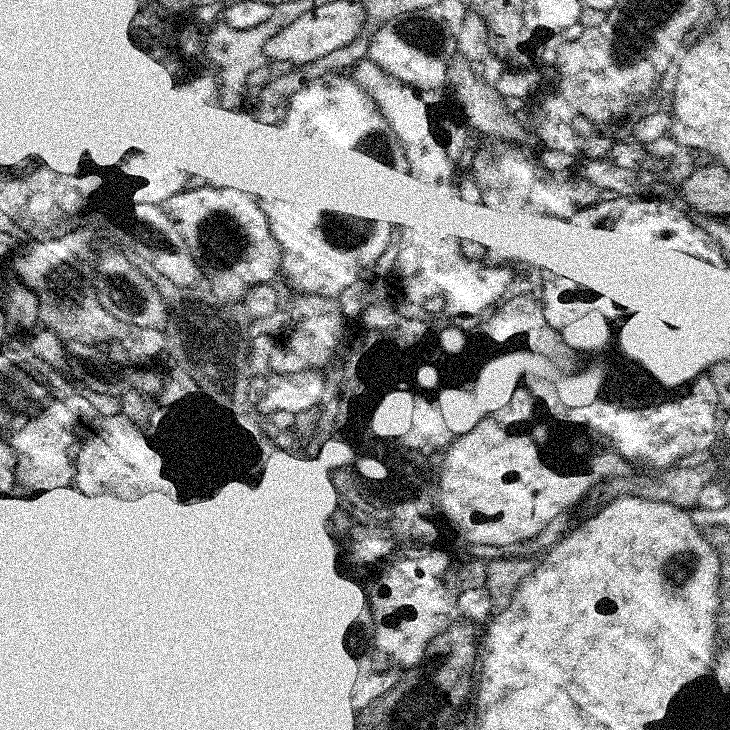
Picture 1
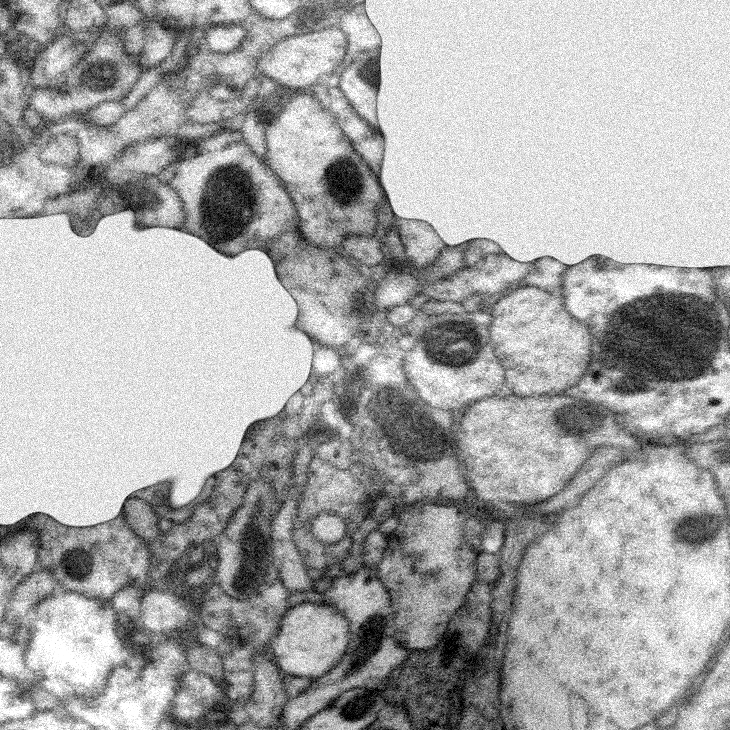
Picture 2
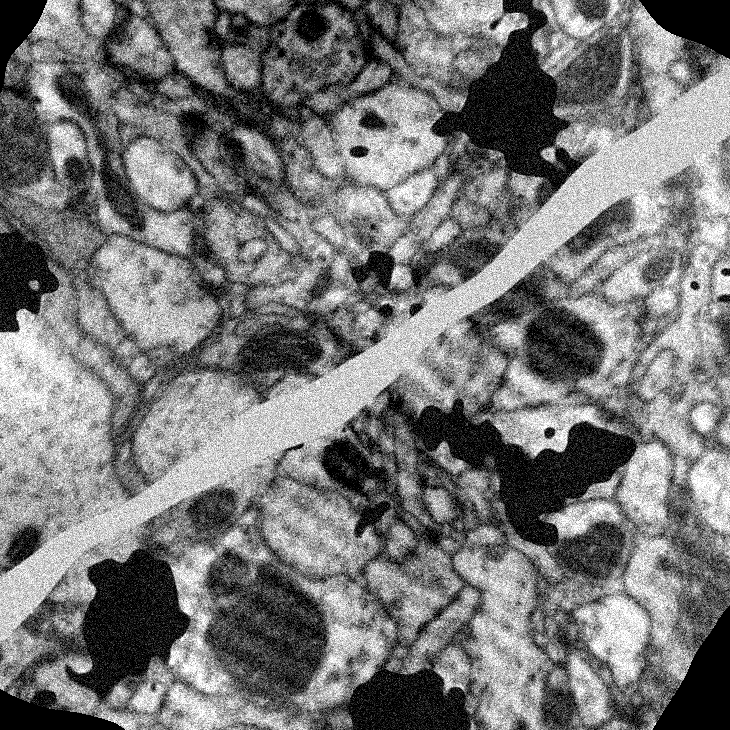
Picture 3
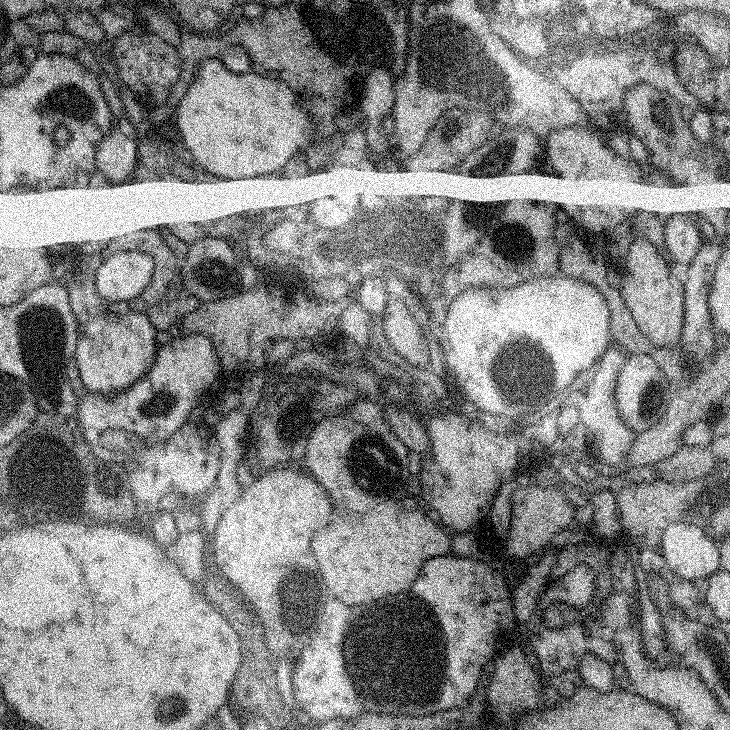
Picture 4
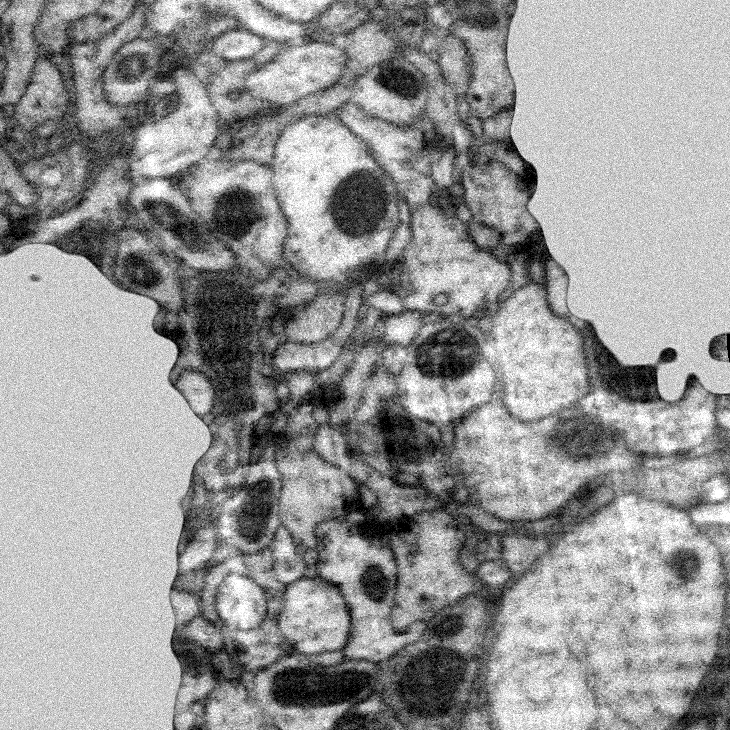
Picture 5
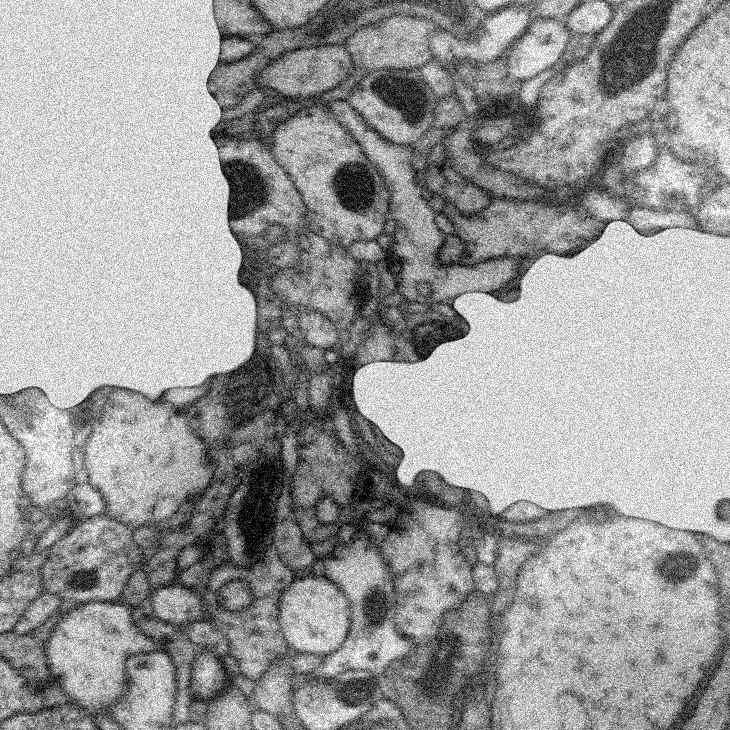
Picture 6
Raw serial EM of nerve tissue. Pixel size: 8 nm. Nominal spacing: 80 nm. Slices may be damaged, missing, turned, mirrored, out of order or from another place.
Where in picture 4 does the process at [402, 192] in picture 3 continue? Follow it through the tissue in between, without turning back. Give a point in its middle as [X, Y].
[333, 205]

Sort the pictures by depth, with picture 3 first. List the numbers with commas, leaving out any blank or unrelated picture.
3, 2, 6, 1, 5, 4

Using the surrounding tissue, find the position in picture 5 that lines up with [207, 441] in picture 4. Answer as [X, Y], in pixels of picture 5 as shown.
[414, 526]

